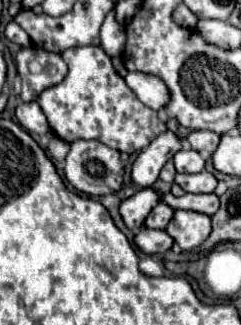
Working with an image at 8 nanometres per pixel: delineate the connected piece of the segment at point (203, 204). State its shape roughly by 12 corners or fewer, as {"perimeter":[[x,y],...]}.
{"perimeter":[[164,194],[170,208],[212,216],[220,206],[216,194]]}

